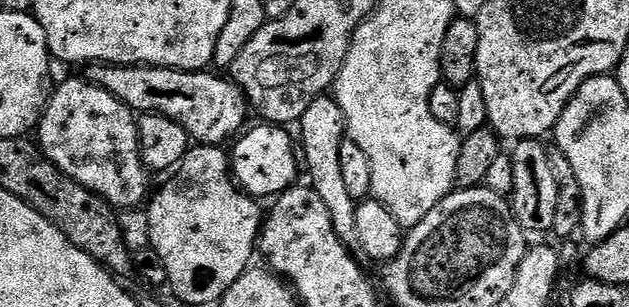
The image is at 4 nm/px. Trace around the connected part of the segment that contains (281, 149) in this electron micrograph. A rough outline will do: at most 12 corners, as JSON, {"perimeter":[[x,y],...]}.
{"perimeter":[[259,122],[230,145],[247,195],[296,187],[301,160],[286,127]]}

